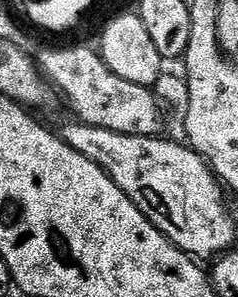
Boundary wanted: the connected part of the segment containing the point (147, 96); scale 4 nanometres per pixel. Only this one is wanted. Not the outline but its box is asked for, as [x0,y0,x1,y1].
[38,46,161,138]

